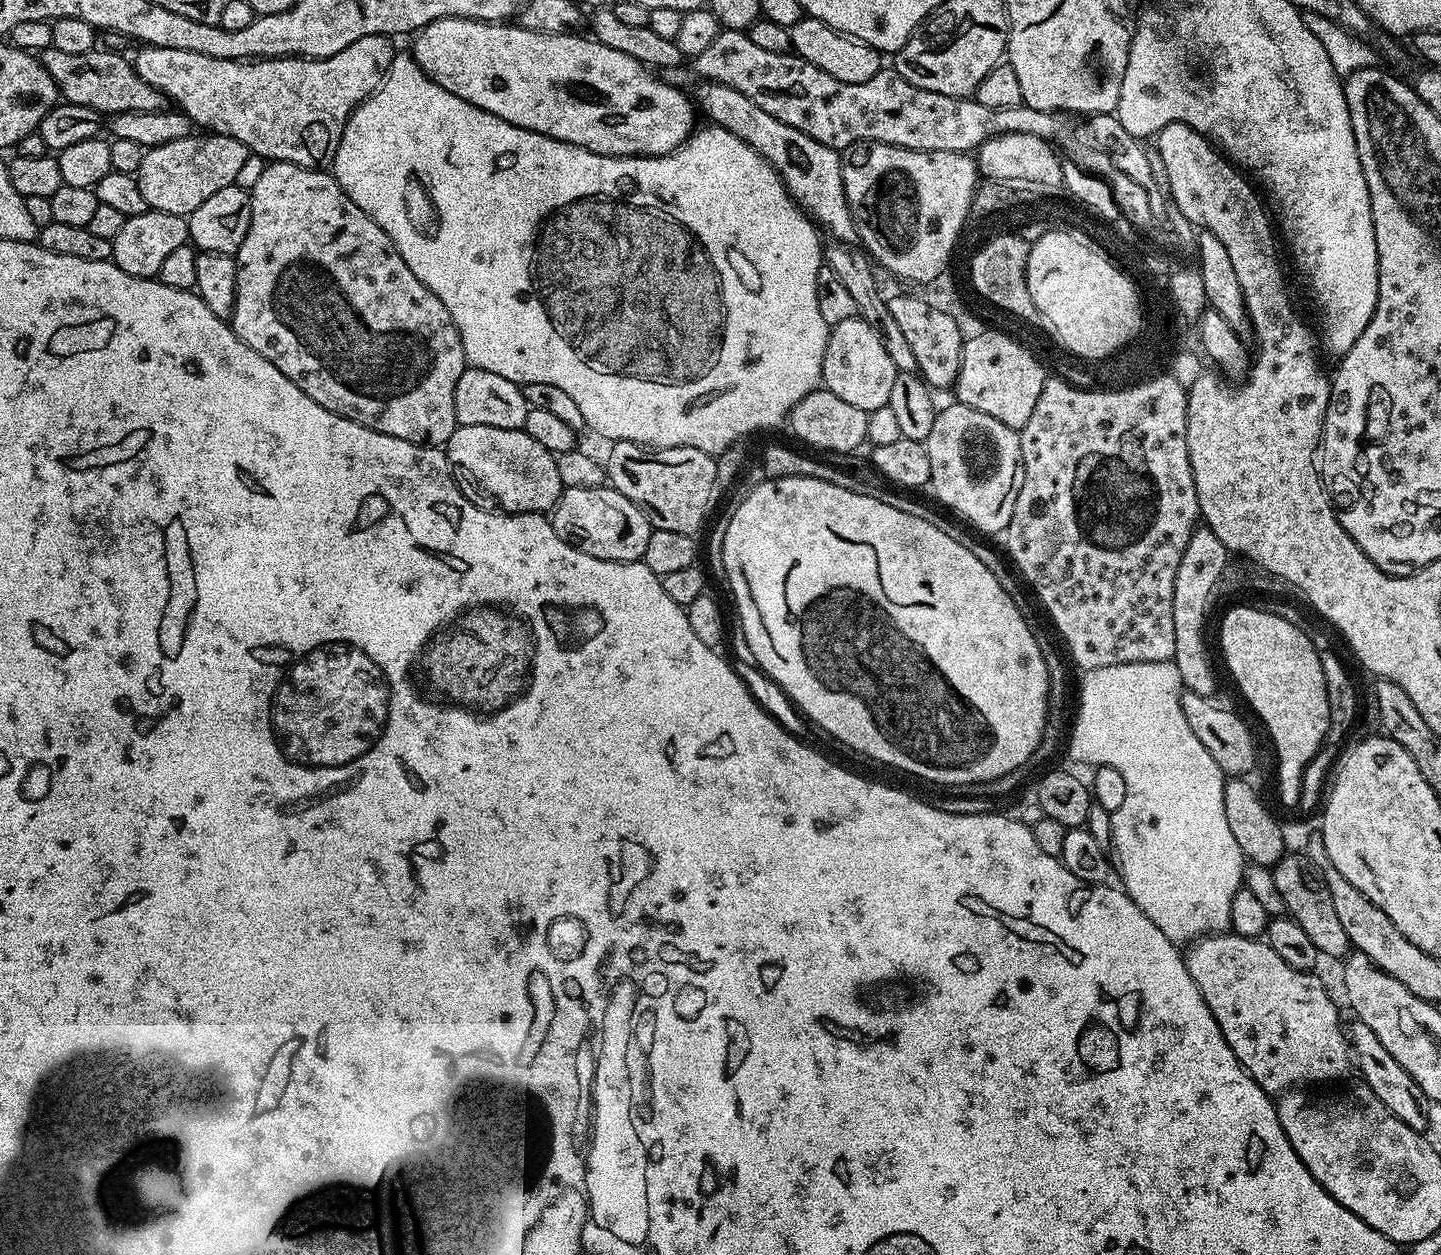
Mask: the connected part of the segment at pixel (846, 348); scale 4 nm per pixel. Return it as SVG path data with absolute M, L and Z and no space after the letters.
M859 315L851 316L846 322L831 325L822 362L822 384L827 391L838 394L838 398L850 402L850 406L858 406L858 410L870 413L888 404L896 374L894 362L890 362L890 354L886 354L886 346L882 346L882 338L878 338L874 326L861 320Z

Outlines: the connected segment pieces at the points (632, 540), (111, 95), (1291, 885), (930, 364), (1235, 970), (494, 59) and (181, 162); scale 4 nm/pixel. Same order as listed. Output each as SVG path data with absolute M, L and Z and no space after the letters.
M611 486L565 488L550 513L550 519L558 538L572 544L579 552L623 564L643 561L646 542L650 542L653 530L643 510Z
M50 47L42 53L44 69L54 78L56 89L69 104L90 106L101 114L117 112L163 112L166 98L154 86L142 82L131 59L116 52L93 50L86 54L62 54L62 50Z
M1289 851L1271 869L1274 883L1282 894L1287 915L1292 917L1302 931L1308 935L1310 942L1318 946L1321 957L1337 956L1343 958L1352 948L1350 938L1346 938L1346 930L1342 927L1338 914L1334 911L1334 901L1330 898L1330 886L1326 886L1324 869L1319 868L1303 851Z
M896 294L888 299L888 309L894 316L894 320L902 329L906 342L910 343L914 352L917 371L924 382L934 390L939 388L951 389L957 380L961 368L961 350L963 348L964 335L956 320L933 308L926 300L916 294Z
M1231 930L1202 936L1187 945L1184 961L1230 1050L1234 1050L1238 1062L1264 1092L1283 1094L1308 1086L1304 1084L1340 1080L1348 1071L1353 1071L1354 1053L1345 1021L1340 1021L1340 1012L1315 971L1294 970L1294 966L1290 966L1275 950L1270 950L1263 939L1238 936Z
M455 16L454 18L442 18L430 22L424 28L420 29L415 37L416 45L410 49L420 69L425 72L438 86L450 90L450 94L458 94L466 102L518 126L526 132L537 132L549 140L560 140L566 145L574 145L579 148L590 150L594 154L603 156L668 156L678 145L688 141L689 136L694 131L692 125L692 112L694 113L694 104L687 91L683 92L680 88L675 88L672 84L667 84L664 80L659 80L657 73L653 69L638 63L630 54L622 54L622 50L610 50L602 42L595 38L589 38L584 34L567 36L566 34L538 34L531 32L519 26L511 26L504 22L489 22L486 20L463 20Z
M193 134L145 151L142 166L134 175L138 190L142 190L142 198L146 198L149 209L186 218L191 212L198 210L198 206L202 206L206 198L211 198L213 194L218 194L218 190L236 183L238 169L250 155L248 147L238 142L238 138L200 135L204 136Z

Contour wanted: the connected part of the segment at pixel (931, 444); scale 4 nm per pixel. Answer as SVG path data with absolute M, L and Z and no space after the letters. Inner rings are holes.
M952 402L949 408L937 411L926 447L930 454L930 488L936 491L937 498L950 511L957 512L961 521L969 520L977 533L1003 533L1014 514L1014 502L1018 502L1024 477L1017 429L990 418L990 414L982 414L982 410Z

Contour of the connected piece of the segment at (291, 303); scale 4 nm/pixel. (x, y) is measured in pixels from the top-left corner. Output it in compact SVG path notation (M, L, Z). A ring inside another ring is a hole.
M290 162L265 163L258 182L250 189L250 230L246 230L246 238L242 238L242 246L235 252L238 278L236 279L236 302L234 314L230 321L236 337L246 346L258 350L262 358L266 358L294 386L298 386L307 396L314 398L318 406L330 410L334 414L344 416L348 420L358 422L367 428L378 430L382 434L390 434L394 438L402 438L406 442L425 446L447 445L450 434L458 426L454 414L454 386L458 386L458 378L462 378L466 367L464 354L464 337L454 326L454 318L450 318L450 310L442 306L442 298L434 294L414 275L414 270L406 266L402 254L398 254L396 241L378 222L374 222L342 190L331 171L318 168L303 168Z

